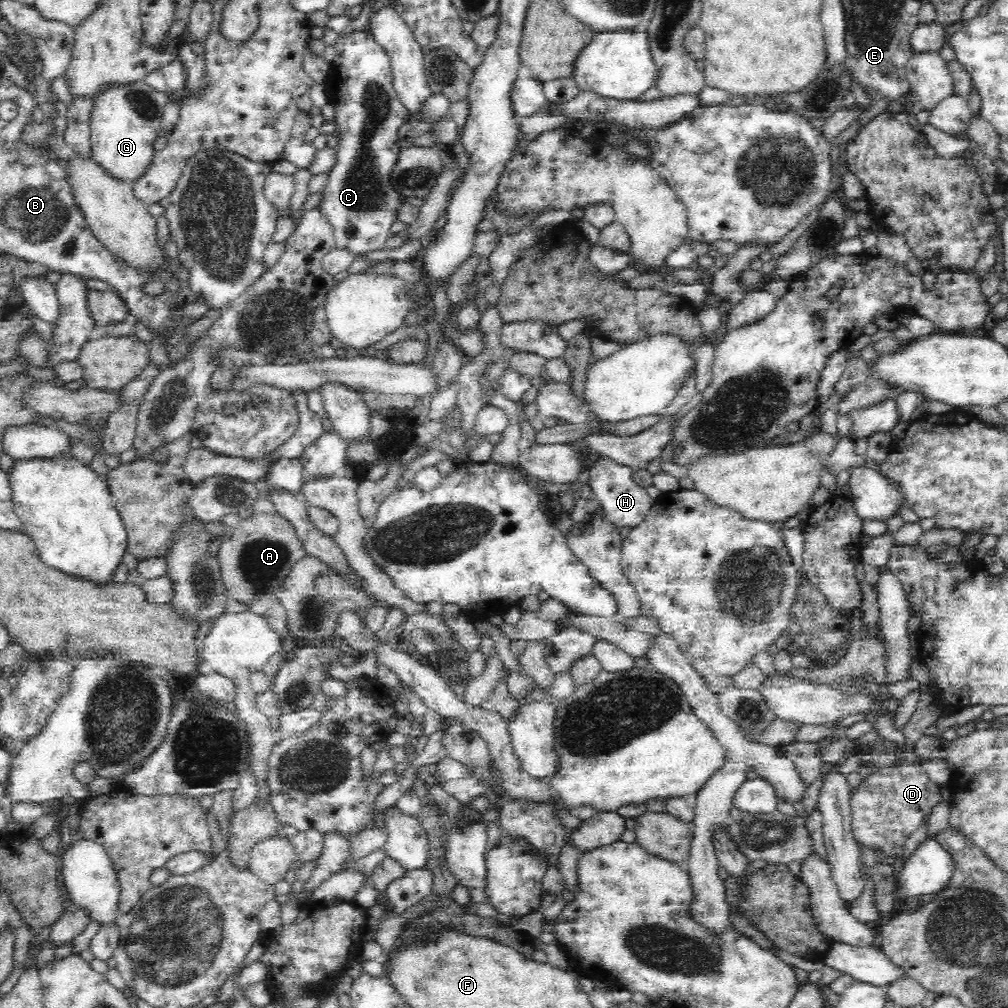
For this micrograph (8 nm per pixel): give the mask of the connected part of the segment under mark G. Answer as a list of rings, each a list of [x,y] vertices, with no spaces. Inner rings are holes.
[[[144,81],[112,88],[94,100],[91,158],[115,182],[134,185],[153,166],[157,154],[154,142],[162,129],[162,114],[167,100],[168,92],[157,91]]]

